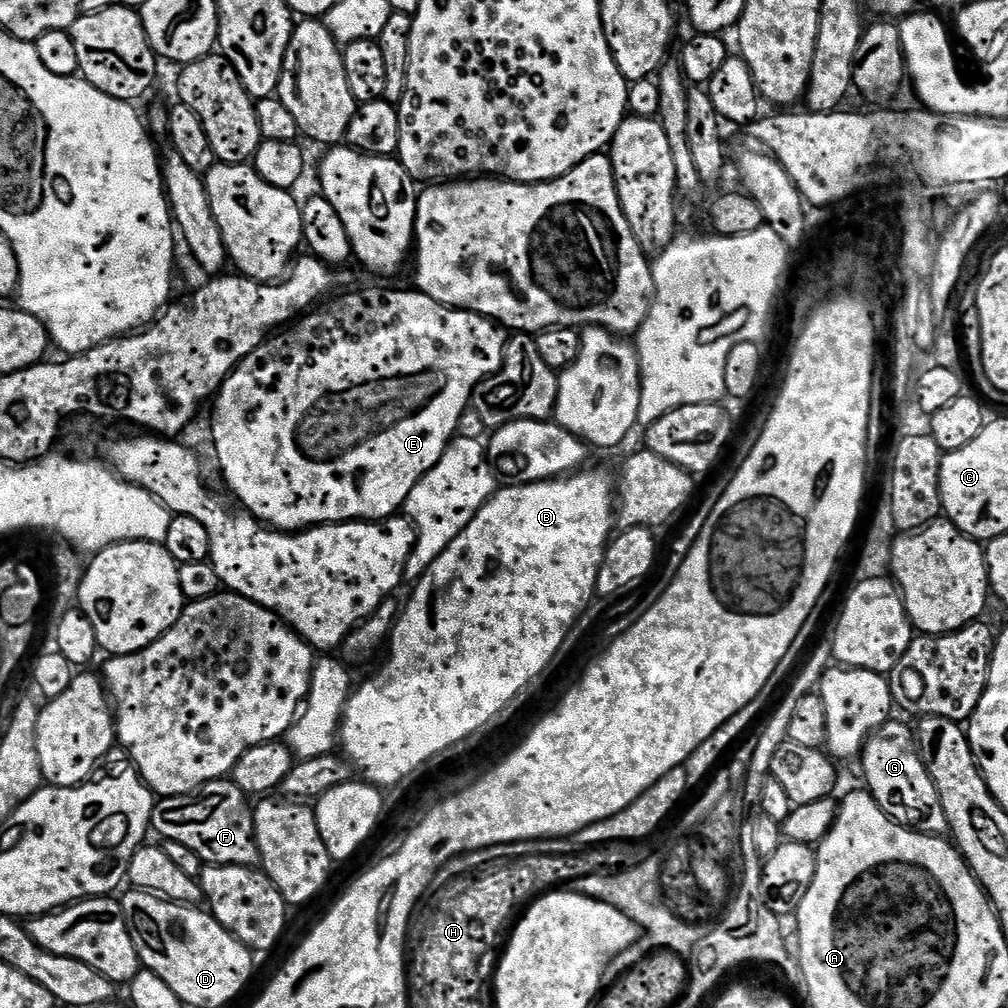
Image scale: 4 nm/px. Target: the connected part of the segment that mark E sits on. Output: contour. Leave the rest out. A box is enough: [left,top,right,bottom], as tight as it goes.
[212,288,505,532]

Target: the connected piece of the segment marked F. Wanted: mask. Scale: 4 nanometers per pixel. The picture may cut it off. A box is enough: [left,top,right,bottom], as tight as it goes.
[151,779,260,868]

